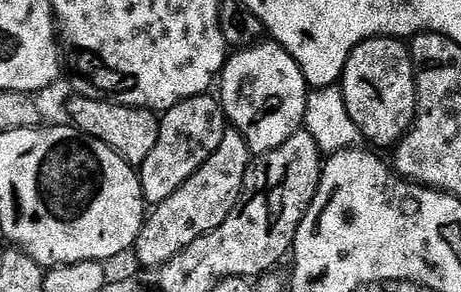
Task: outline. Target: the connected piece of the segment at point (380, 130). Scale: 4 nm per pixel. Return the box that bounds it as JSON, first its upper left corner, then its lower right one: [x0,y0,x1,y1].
[341,37,417,141]

